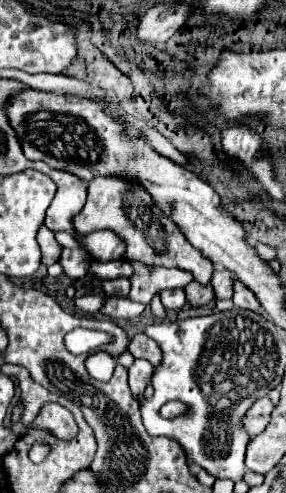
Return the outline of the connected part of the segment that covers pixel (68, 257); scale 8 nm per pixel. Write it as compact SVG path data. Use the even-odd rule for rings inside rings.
M81 246L79 250L69 250L69 248L65 248L63 254L61 254L61 258L59 258L59 264L63 266L63 272L65 272L69 278L81 280L81 278L87 276L87 262L89 262L89 260L93 260L93 258L85 252L83 246Z

